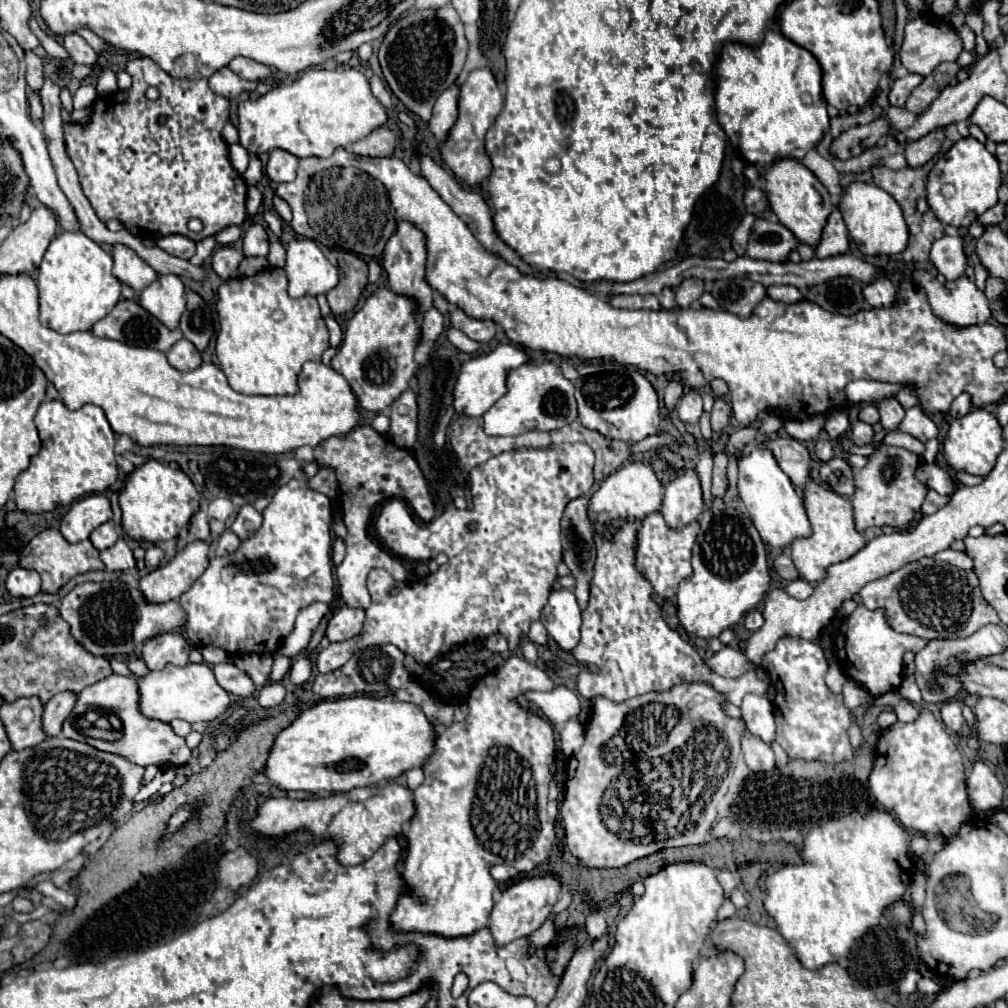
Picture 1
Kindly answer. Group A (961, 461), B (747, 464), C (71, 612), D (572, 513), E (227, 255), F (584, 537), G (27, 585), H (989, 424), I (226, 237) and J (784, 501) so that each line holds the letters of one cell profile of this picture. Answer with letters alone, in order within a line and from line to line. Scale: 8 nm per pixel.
A H
B J
C
D F
E
G
I

